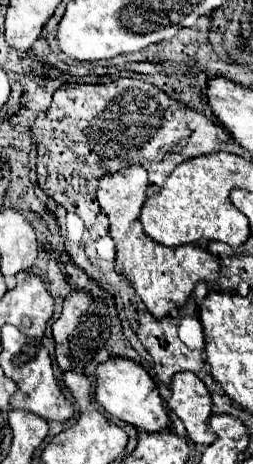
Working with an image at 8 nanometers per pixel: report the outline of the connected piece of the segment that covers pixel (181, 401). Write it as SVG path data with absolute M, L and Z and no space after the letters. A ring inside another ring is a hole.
M180 372L172 378L170 392L172 396L168 400L168 408L182 420L188 438L194 444L212 444L216 434L206 426L206 420L212 414L212 402L204 382L194 372Z

